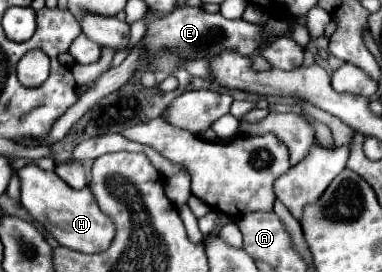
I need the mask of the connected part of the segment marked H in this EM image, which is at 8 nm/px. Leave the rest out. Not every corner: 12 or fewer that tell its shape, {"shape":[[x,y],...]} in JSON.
{"shape":[[21,167],[21,205],[57,239],[99,253],[115,237],[87,187]]}

